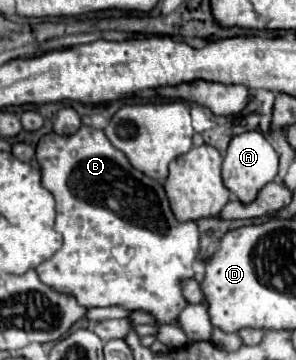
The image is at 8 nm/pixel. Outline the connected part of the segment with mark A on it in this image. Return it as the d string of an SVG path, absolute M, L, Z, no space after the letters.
M248 131L248 133L242 133L242 135L236 135L230 145L228 145L228 153L224 157L224 165L222 165L222 181L226 185L226 189L230 193L234 193L238 197L240 203L248 205L256 199L258 191L274 181L278 173L278 155L276 151L272 149L272 145L268 143L268 139L258 133L258 131Z

